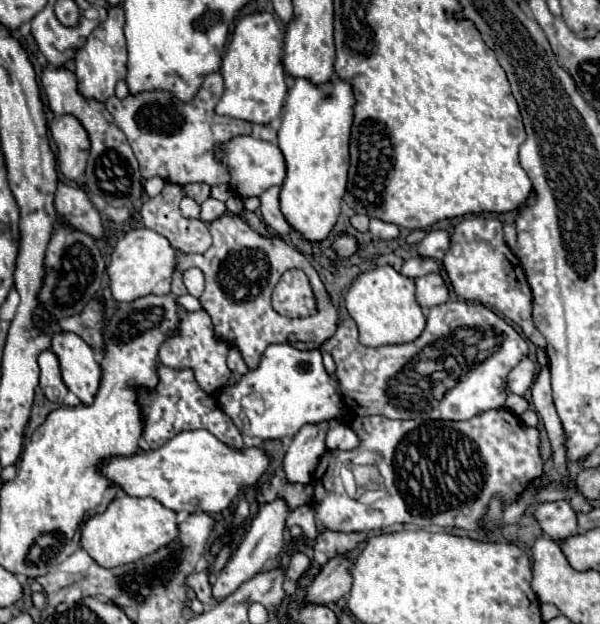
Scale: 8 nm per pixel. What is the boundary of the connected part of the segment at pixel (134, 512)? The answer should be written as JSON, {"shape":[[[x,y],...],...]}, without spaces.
{"shape":[[[120,494],[108,504],[106,512],[90,516],[82,526],[80,546],[92,556],[92,560],[104,568],[116,568],[122,564],[136,562],[178,536],[176,514],[164,508],[154,498],[132,498]]]}

